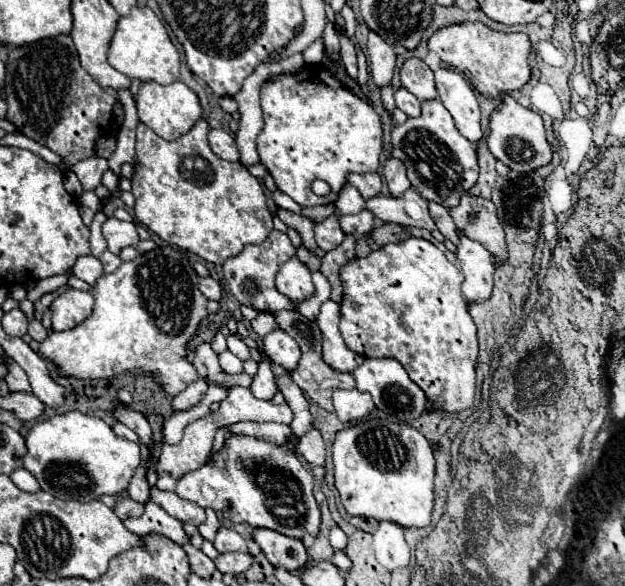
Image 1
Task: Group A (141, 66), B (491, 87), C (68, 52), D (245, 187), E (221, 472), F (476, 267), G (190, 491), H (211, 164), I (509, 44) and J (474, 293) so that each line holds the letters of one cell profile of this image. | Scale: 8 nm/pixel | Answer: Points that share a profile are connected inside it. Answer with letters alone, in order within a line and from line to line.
A
B I
C
D H
E G
F J

